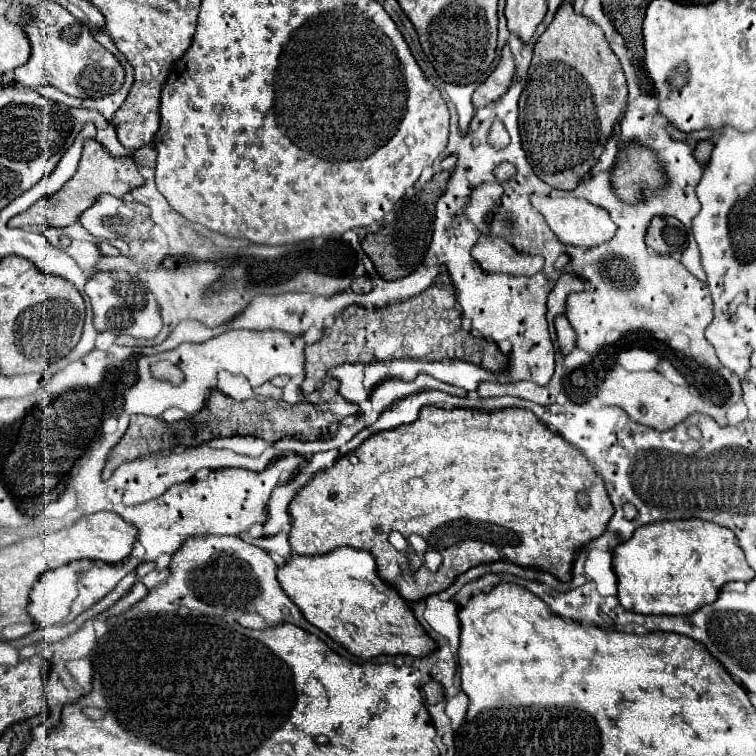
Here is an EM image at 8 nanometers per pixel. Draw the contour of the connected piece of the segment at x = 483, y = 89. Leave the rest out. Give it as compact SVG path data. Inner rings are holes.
M506 44L502 48L502 58L500 58L496 70L474 92L472 102L474 102L476 108L482 108L488 102L496 102L508 90L508 86L512 82L512 76L514 76L514 66L516 66L514 56L510 52L510 46Z

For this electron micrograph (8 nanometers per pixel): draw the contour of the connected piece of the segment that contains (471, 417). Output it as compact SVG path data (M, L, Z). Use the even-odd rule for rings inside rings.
M424 406L416 422L376 432L352 454L358 462L346 462L346 456L338 458L332 468L316 472L312 480L296 492L288 506L292 518L290 546L296 554L308 556L326 554L338 546L366 550L376 558L378 576L406 602L418 602L438 594L468 568L496 560L538 568L550 572L560 582L568 582L574 554L598 538L614 514L604 482L584 454L560 438L560 434L540 424L530 410L522 408L484 412ZM394 530L404 538L410 534L422 536L430 550L442 554L442 568L436 574L424 566L412 572L408 564L410 548L396 550L388 540Z

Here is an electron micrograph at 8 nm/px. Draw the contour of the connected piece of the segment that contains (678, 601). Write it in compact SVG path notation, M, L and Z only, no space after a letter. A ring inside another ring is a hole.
M668 520L642 526L614 550L618 600L636 614L684 616L712 604L726 582L754 578L732 530L704 520Z

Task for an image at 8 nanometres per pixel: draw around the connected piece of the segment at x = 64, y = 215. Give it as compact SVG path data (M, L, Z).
M86 140L78 172L56 194L42 198L40 202L30 206L26 212L16 214L8 224L12 228L22 228L28 224L42 224L42 226L56 226L56 228L72 226L74 222L78 222L78 216L86 208L90 208L100 194L112 194L116 198L122 198L126 192L130 192L132 188L138 188L140 184L142 184L142 176L138 174L138 166L132 156L116 158L98 140Z

